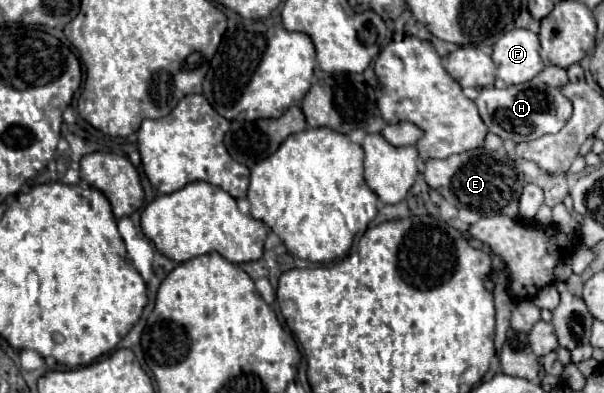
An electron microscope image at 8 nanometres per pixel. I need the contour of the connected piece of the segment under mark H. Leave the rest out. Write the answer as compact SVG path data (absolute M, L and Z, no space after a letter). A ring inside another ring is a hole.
M537 77L531 79L531 83L509 85L507 89L485 87L481 89L475 103L479 107L479 115L483 123L491 133L499 135L501 139L511 139L517 143L533 141L547 133L561 131L573 113L573 105L569 103L569 99L561 95L559 89L541 83Z

